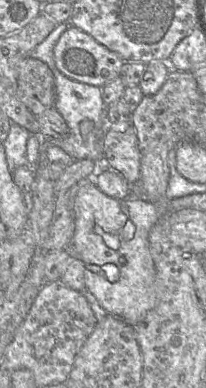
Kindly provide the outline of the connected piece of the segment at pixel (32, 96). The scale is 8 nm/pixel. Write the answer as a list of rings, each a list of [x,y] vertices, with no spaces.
[[[27,57],[20,62],[17,97],[33,116],[39,116],[47,109],[55,108],[55,78],[45,62],[33,57]]]

